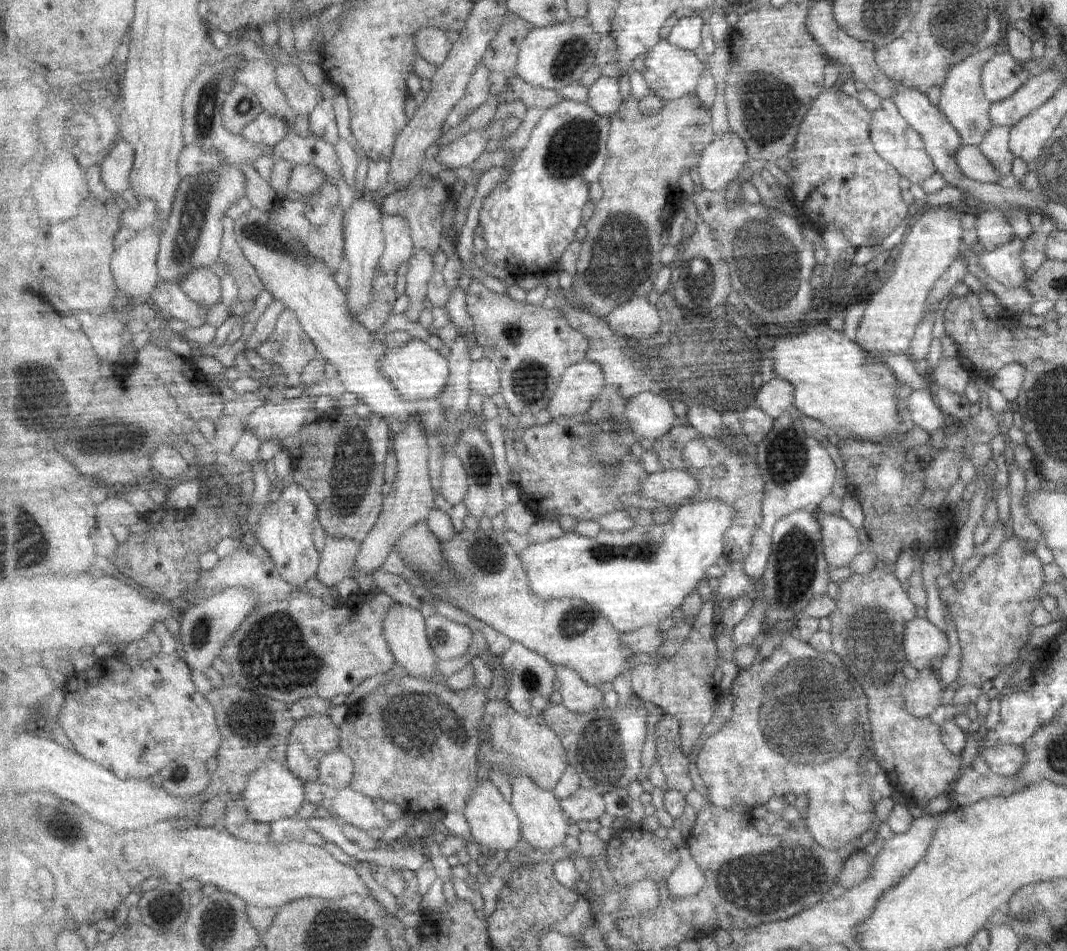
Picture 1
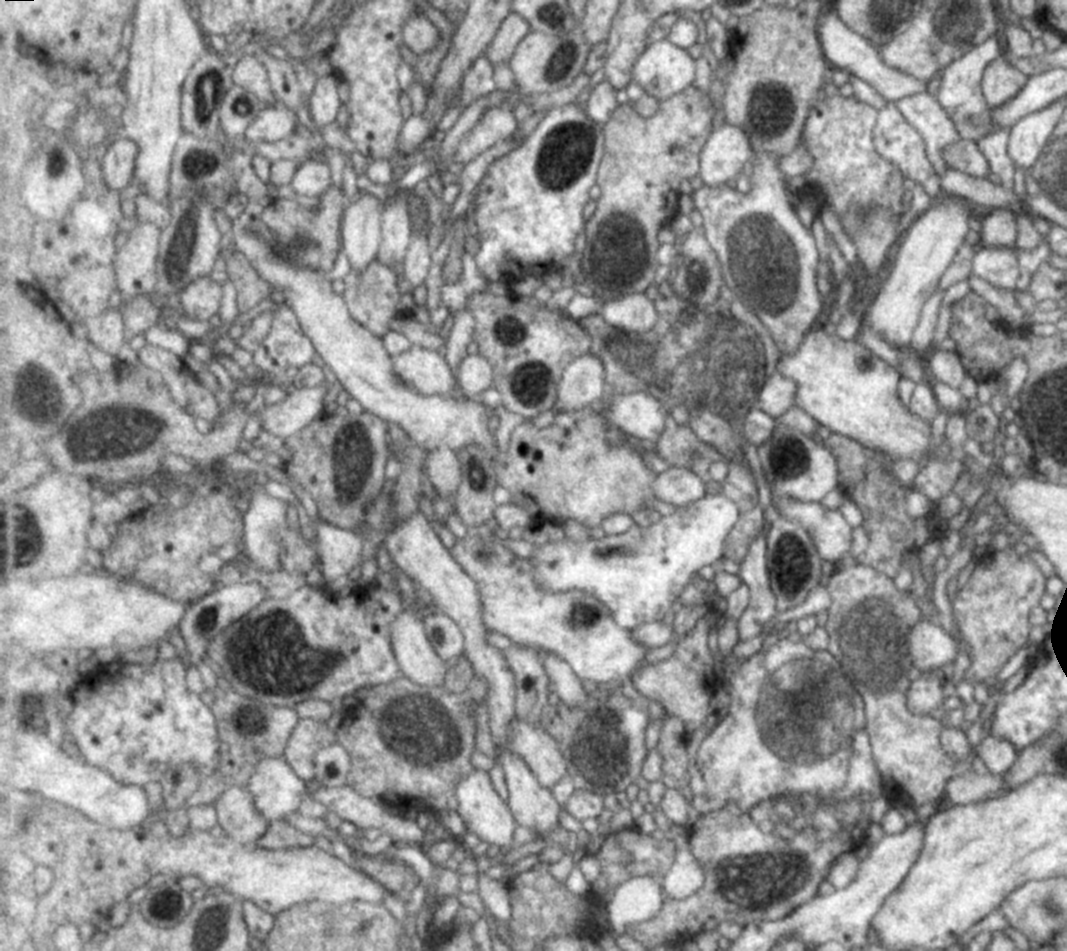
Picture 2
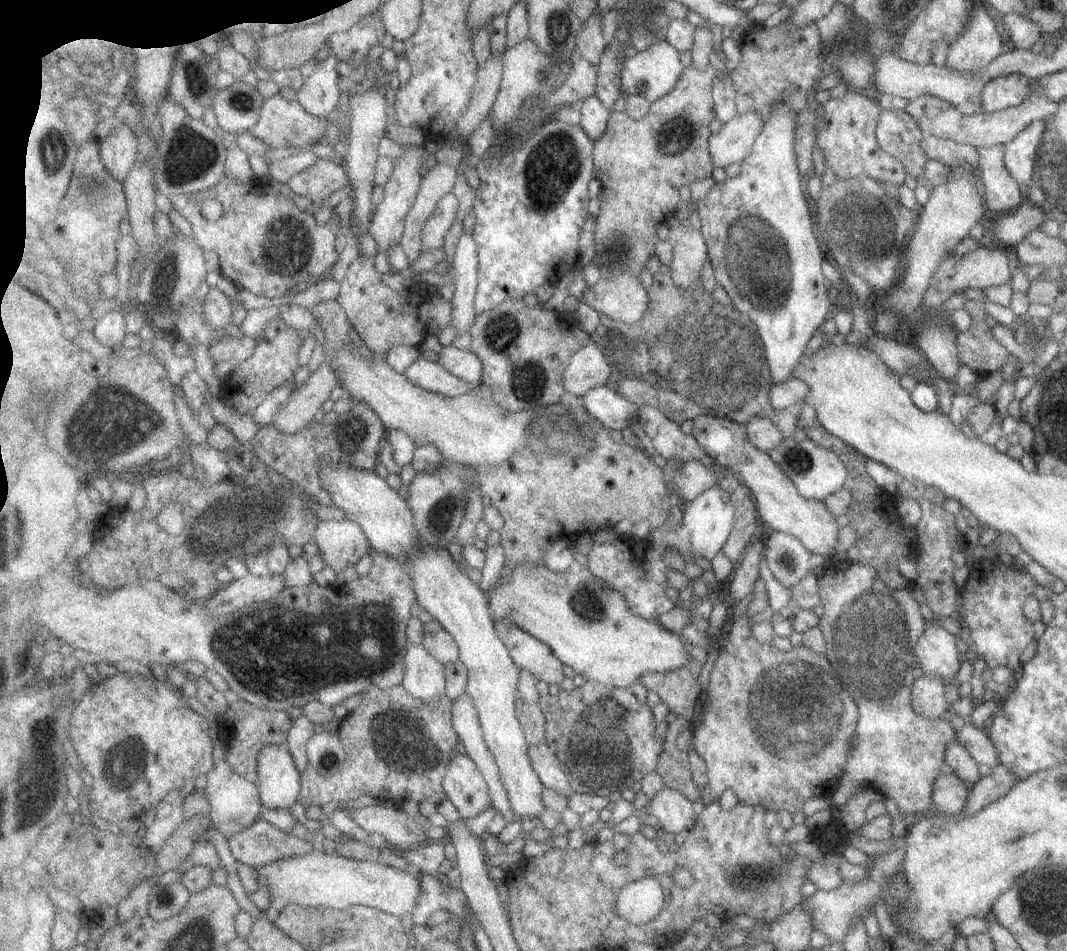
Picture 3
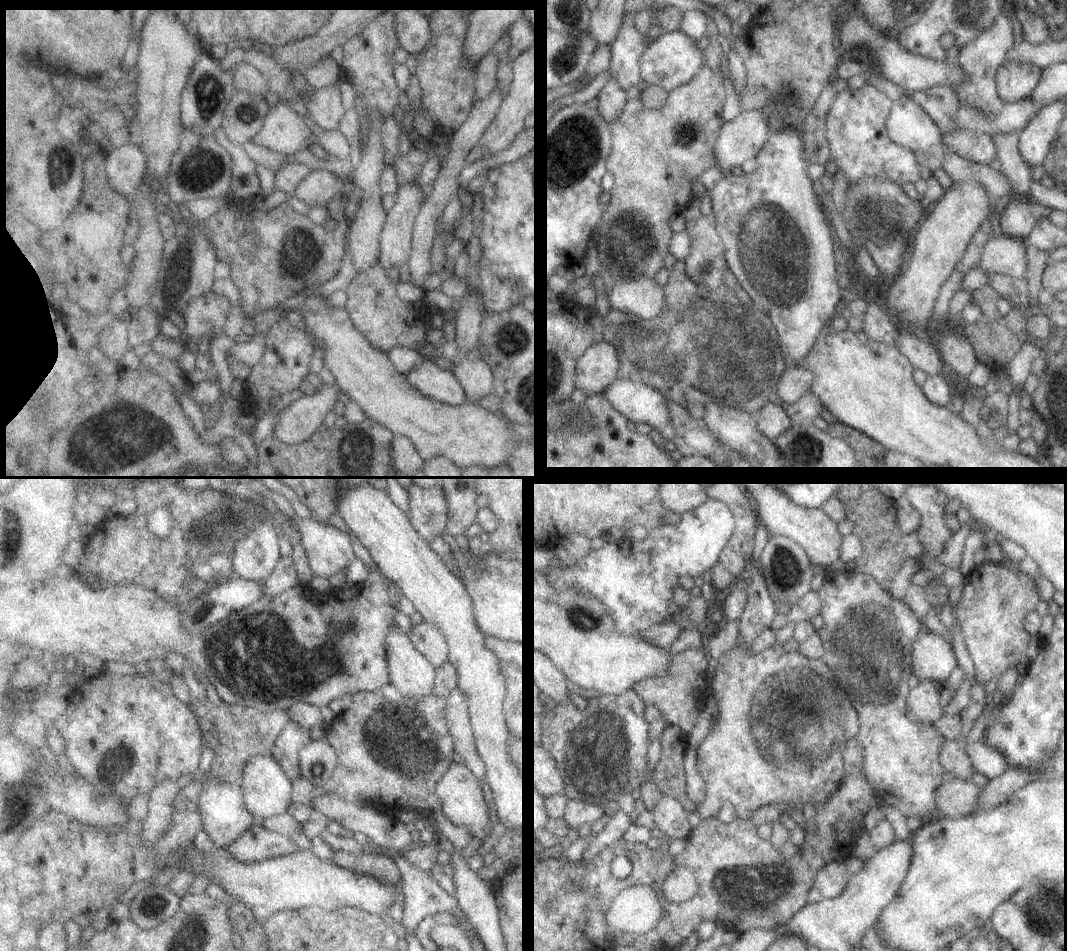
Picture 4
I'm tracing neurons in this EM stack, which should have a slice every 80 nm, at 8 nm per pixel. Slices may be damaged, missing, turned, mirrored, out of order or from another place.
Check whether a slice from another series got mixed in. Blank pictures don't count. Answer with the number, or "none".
none

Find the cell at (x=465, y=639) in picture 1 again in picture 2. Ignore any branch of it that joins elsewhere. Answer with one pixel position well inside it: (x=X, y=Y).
(x=444, y=634)

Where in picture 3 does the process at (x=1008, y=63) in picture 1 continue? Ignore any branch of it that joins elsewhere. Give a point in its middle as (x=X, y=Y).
(x=1001, y=93)

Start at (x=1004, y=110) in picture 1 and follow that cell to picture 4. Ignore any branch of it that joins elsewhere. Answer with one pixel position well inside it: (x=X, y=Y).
(x=1065, y=80)

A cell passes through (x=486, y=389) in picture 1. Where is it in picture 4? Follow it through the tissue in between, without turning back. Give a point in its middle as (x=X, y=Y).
(x=478, y=378)

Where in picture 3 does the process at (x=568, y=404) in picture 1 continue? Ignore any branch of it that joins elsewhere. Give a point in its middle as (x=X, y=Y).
(x=591, y=369)

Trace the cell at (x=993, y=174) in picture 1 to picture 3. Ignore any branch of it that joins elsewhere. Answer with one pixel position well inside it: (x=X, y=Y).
(x=944, y=151)

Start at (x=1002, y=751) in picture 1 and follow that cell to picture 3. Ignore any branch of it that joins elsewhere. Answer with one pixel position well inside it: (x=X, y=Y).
(x=981, y=748)

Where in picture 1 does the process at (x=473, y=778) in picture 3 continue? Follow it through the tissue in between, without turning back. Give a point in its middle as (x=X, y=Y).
(x=493, y=823)

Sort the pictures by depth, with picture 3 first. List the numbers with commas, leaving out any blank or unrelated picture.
3, 4, 2, 1

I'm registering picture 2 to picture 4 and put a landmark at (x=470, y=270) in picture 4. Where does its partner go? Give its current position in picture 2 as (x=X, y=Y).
(x=465, y=261)

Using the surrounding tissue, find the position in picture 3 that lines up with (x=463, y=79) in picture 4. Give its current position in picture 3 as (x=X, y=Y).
(x=458, y=70)

